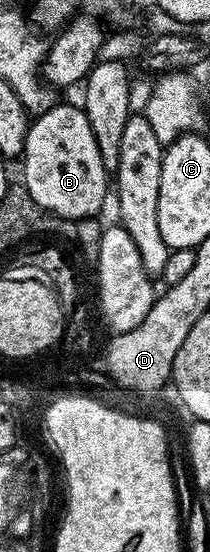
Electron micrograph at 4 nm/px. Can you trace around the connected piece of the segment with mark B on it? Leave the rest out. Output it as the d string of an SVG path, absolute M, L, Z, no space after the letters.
M56 103L30 122L23 156L22 184L44 211L56 217L91 217L109 197L109 170L103 166L93 127L78 104Z

